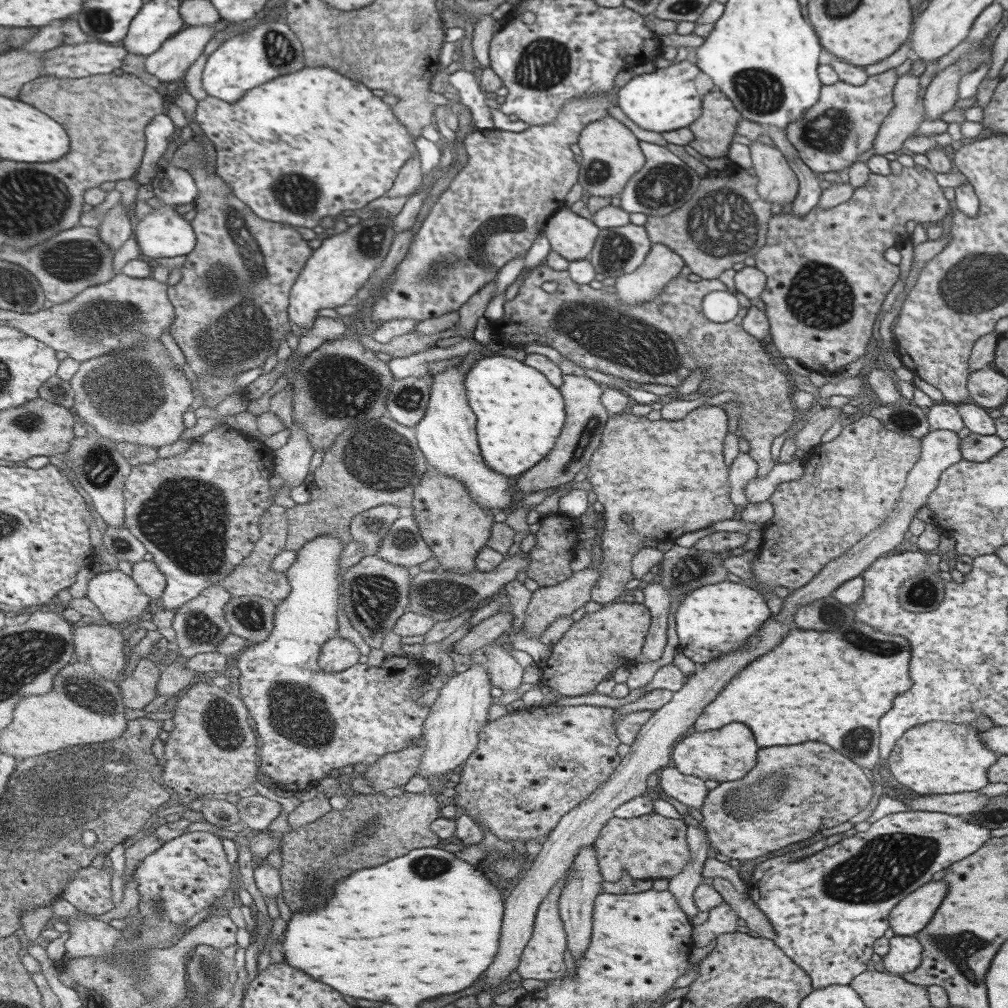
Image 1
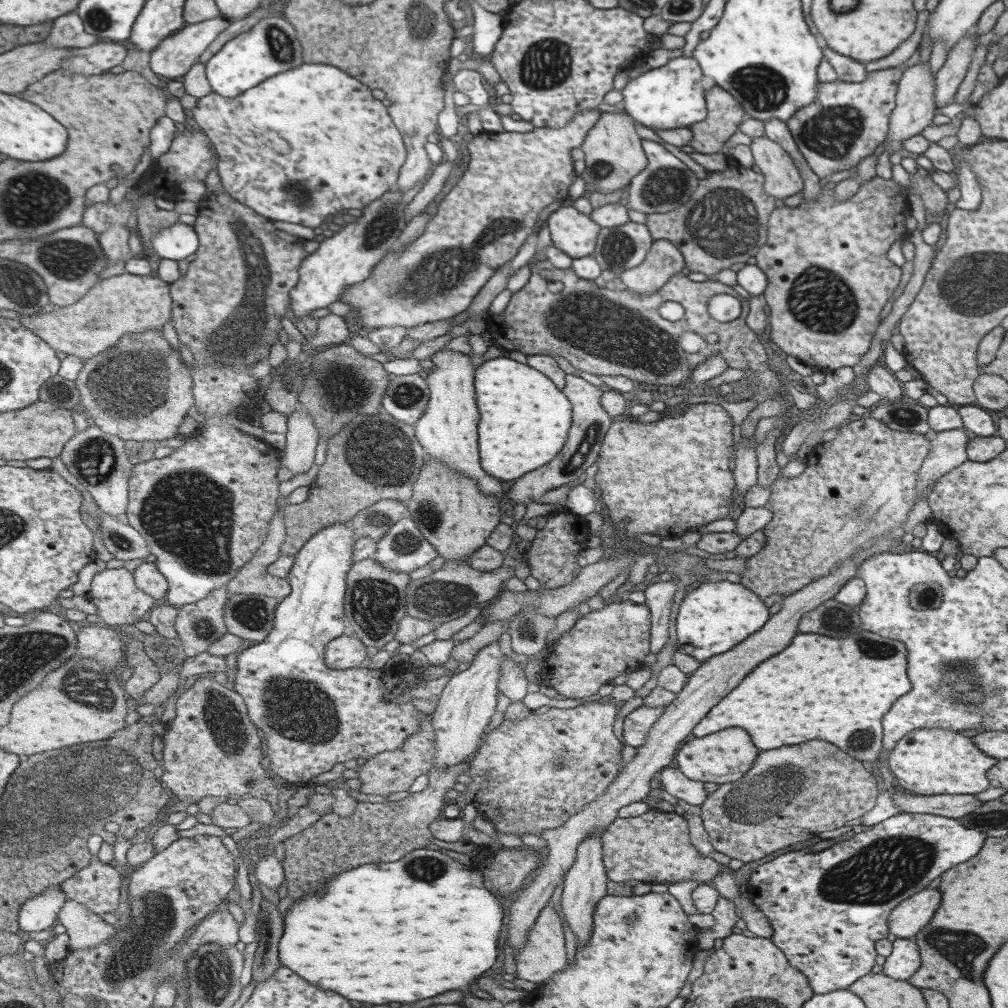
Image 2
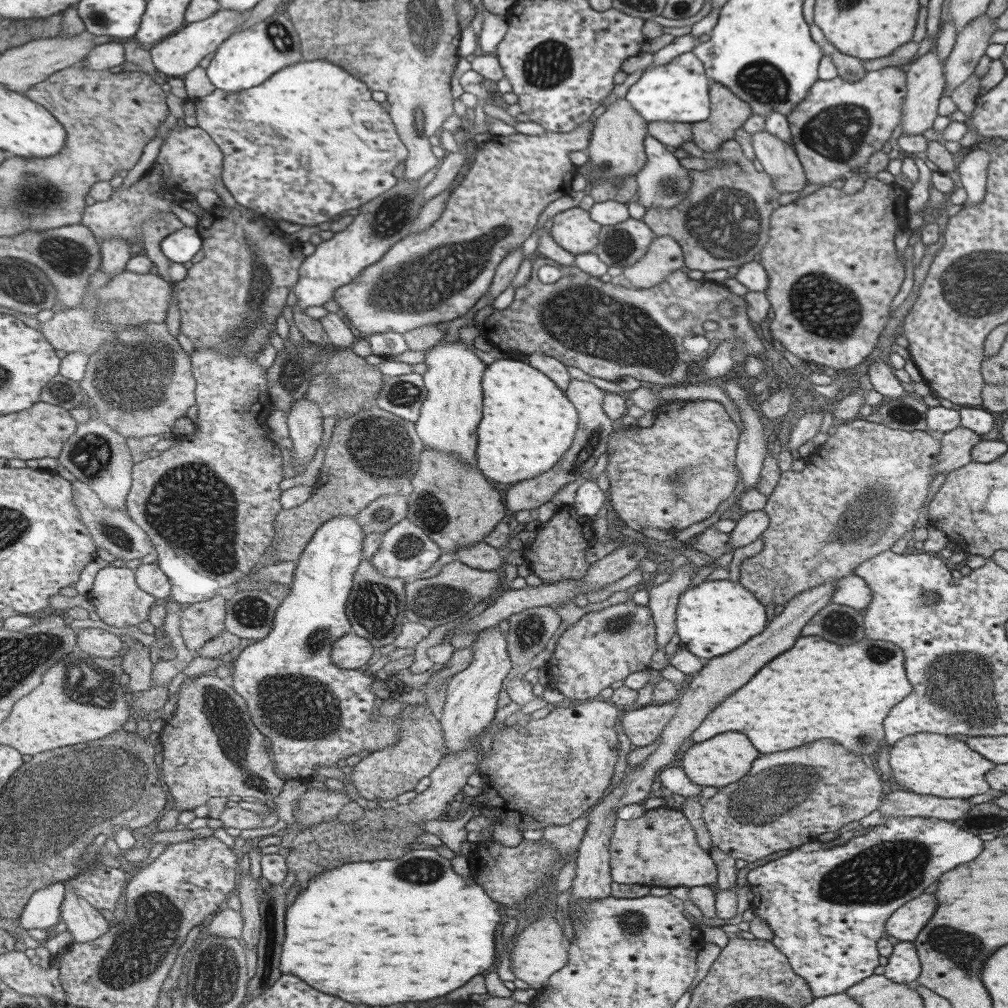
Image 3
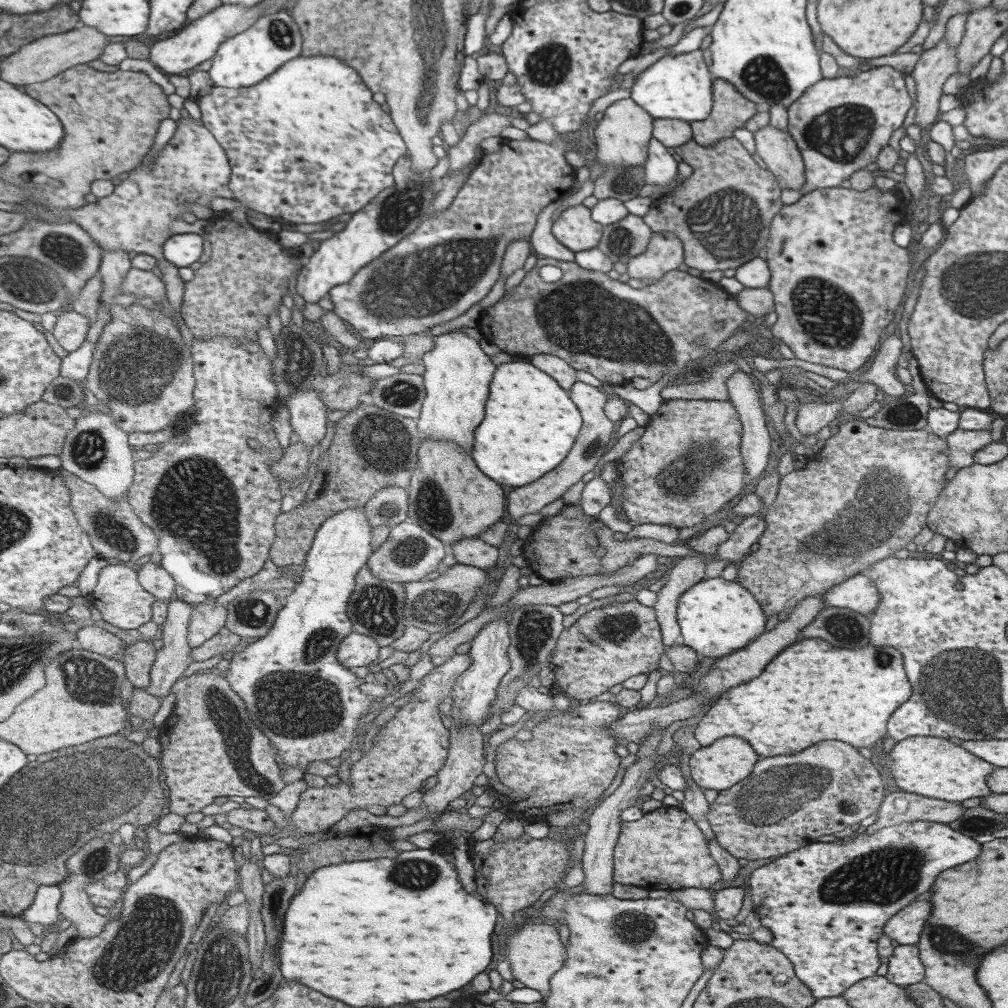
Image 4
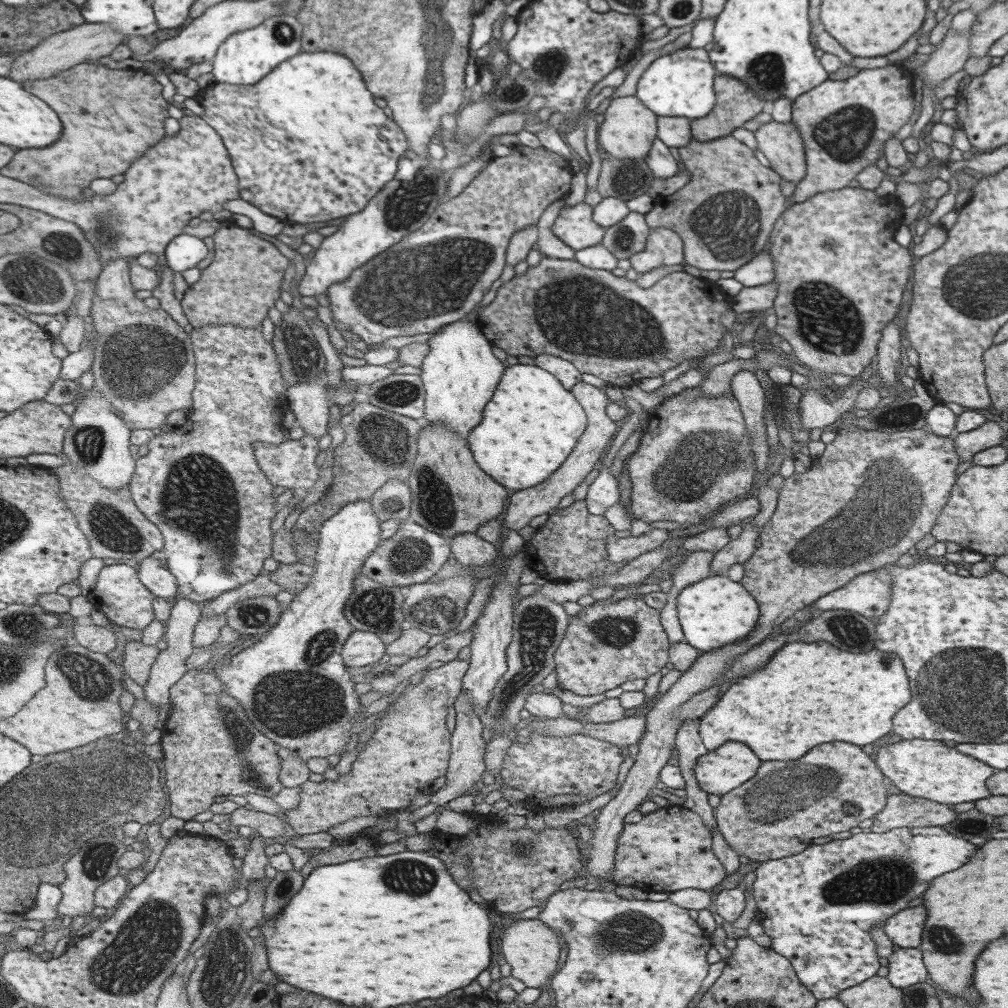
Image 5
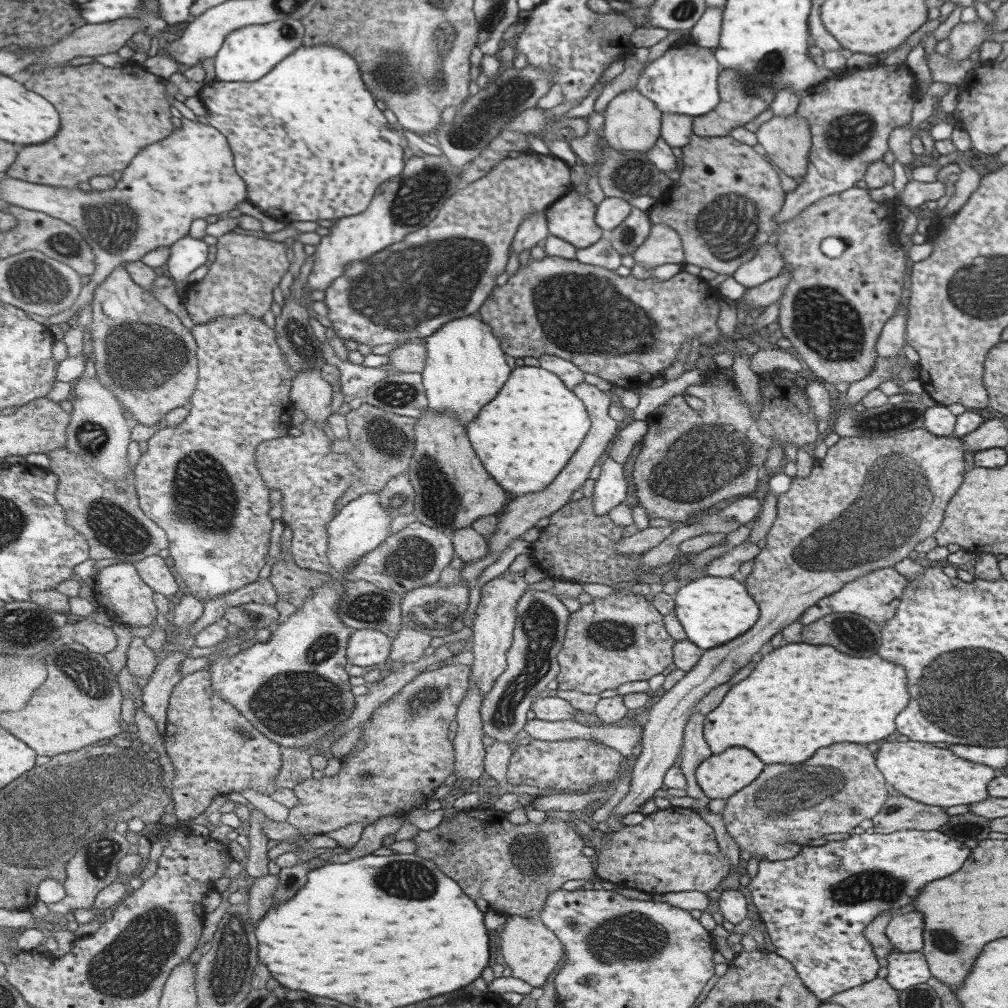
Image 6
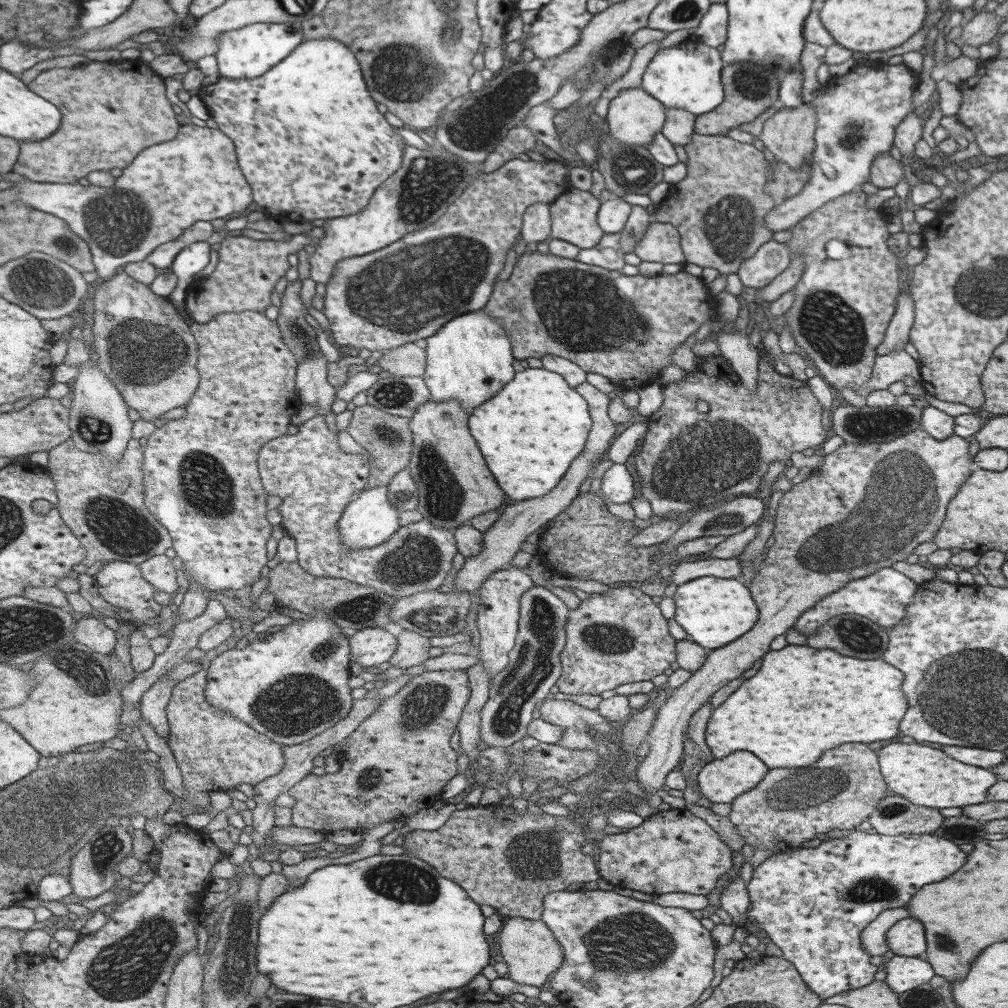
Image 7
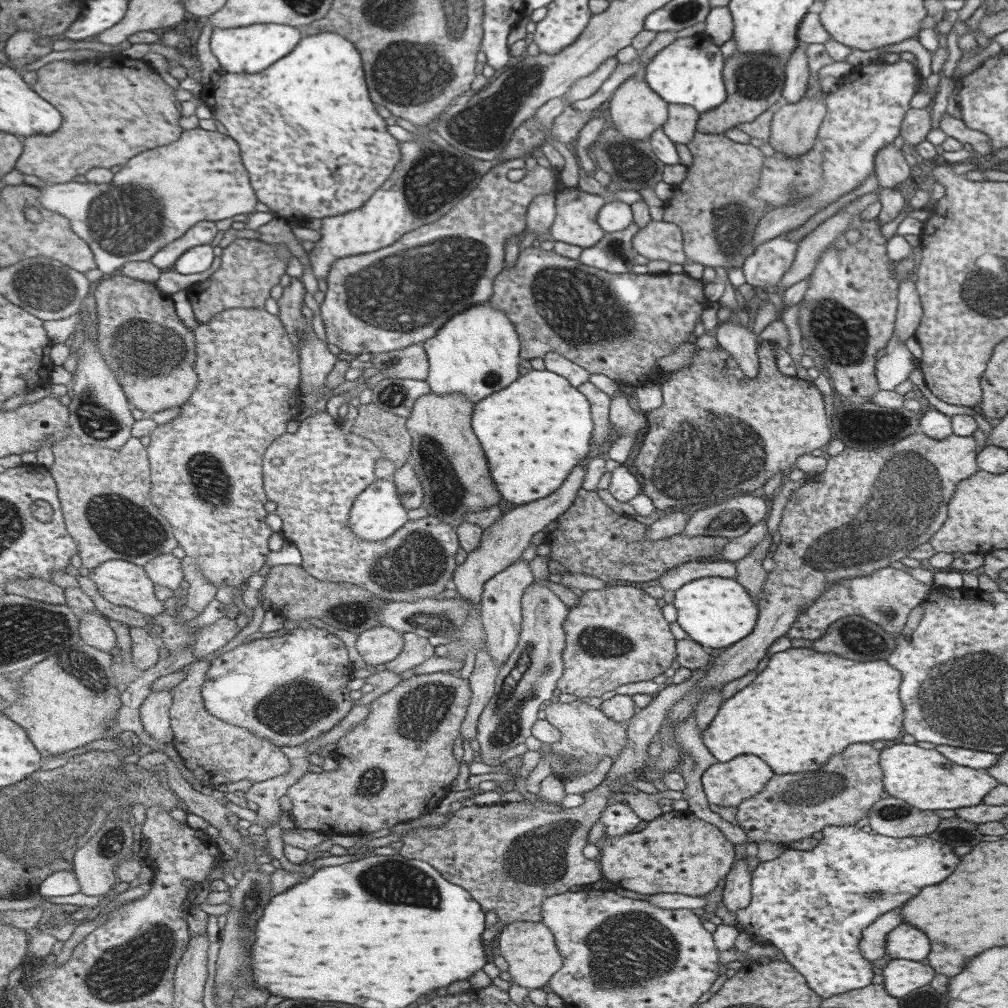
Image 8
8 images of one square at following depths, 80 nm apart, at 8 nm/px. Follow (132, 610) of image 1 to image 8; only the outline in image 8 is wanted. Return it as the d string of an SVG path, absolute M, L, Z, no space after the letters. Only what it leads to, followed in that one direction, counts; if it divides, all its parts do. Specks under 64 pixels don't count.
M109 560L91 570L89 577L96 583L98 592L110 603L130 607L151 617L164 612L163 601L155 596L155 583L143 566L125 560Z

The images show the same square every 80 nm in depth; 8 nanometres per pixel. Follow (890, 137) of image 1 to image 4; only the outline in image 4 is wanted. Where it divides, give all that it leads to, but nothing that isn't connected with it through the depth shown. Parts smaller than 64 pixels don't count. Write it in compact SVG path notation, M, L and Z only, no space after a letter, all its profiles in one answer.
M942 38L935 46L924 50L910 73L910 87L916 98L916 110L909 121L924 128L937 116L938 100L943 82L957 71L956 47L950 48Z

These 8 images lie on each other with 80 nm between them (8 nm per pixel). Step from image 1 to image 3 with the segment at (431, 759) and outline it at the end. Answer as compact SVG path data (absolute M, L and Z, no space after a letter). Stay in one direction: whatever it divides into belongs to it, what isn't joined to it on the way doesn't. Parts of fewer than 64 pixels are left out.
M499 627L478 631L477 638L470 649L473 651L471 664L463 672L457 673L449 682L443 705L441 724L445 730L448 755L465 752L477 746L475 738L491 722L497 706L497 696L500 696L501 680L511 670L511 664L507 658L509 650L505 650L505 636L501 634Z

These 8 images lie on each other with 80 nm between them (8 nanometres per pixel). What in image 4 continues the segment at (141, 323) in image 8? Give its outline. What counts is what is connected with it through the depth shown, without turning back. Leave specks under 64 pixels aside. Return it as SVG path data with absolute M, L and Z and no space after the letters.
M105 250L103 253L100 276L104 290L99 304L105 303L112 317L105 326L104 336L93 354L91 370L83 383L99 402L107 406L109 414L123 430L128 433L159 432L167 426L173 427L175 418L184 418L195 409L194 390L197 388L197 379L194 375L194 355L192 348L185 344L181 330L164 313L143 308L137 302L128 308L115 302L115 298L122 294L123 281L132 269L133 257L134 255L124 250Z

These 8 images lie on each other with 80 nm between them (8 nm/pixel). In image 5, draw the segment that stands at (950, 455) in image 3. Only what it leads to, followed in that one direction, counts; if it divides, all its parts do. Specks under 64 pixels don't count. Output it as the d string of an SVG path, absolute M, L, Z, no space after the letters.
M985 421L981 426L956 434L953 437L960 462L971 460L975 453L1004 444L1006 433L994 421Z

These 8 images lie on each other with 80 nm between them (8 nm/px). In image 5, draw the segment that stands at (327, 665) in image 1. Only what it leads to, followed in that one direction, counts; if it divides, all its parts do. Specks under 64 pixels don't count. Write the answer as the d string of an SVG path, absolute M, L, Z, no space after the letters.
M356 630L349 637L342 655L349 667L375 665L387 654L387 645L376 632Z

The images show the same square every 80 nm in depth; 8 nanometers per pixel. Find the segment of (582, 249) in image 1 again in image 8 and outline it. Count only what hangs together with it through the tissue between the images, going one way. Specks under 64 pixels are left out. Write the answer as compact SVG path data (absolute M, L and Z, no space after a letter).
M564 188L557 192L555 216L548 228L554 241L589 248L605 232L597 223L598 210L604 205L603 195L578 188Z

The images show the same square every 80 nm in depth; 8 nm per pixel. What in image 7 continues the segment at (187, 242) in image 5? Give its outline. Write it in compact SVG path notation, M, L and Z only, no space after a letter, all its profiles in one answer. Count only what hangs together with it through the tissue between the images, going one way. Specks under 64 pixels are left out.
M222 241L209 245L209 242L196 242L184 248L173 261L170 272L176 276L175 288L167 296L181 311L187 312L187 291L195 282L195 274L205 270L211 262L211 250L220 252Z

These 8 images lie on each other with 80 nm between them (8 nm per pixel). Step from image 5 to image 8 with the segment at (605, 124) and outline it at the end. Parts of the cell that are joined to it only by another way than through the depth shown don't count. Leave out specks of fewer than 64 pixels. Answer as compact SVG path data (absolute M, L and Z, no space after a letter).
M627 78L613 92L604 105L615 128L628 139L643 140L661 128L669 116L668 102L665 102L644 80Z

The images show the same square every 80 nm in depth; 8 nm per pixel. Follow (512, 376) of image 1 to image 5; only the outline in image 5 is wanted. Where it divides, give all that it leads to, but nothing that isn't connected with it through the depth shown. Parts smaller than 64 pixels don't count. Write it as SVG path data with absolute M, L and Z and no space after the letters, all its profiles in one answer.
M516 363L507 370L495 402L487 406L487 414L483 414L483 422L471 432L469 442L475 458L479 458L479 466L495 482L503 482L503 486L517 492L547 480L573 450L585 426L587 420L581 406L561 388L555 376L541 367Z

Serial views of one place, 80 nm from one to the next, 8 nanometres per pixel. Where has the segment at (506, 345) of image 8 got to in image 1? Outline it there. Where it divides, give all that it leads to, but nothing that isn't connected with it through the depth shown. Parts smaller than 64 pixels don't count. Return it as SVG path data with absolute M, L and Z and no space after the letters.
M456 366L431 377L428 412L415 429L419 437L419 446L422 446L433 468L464 482L480 507L496 511L507 508L507 504L511 502L509 480L502 474L491 472L479 456L475 440L475 412L469 406L465 388L467 375Z

